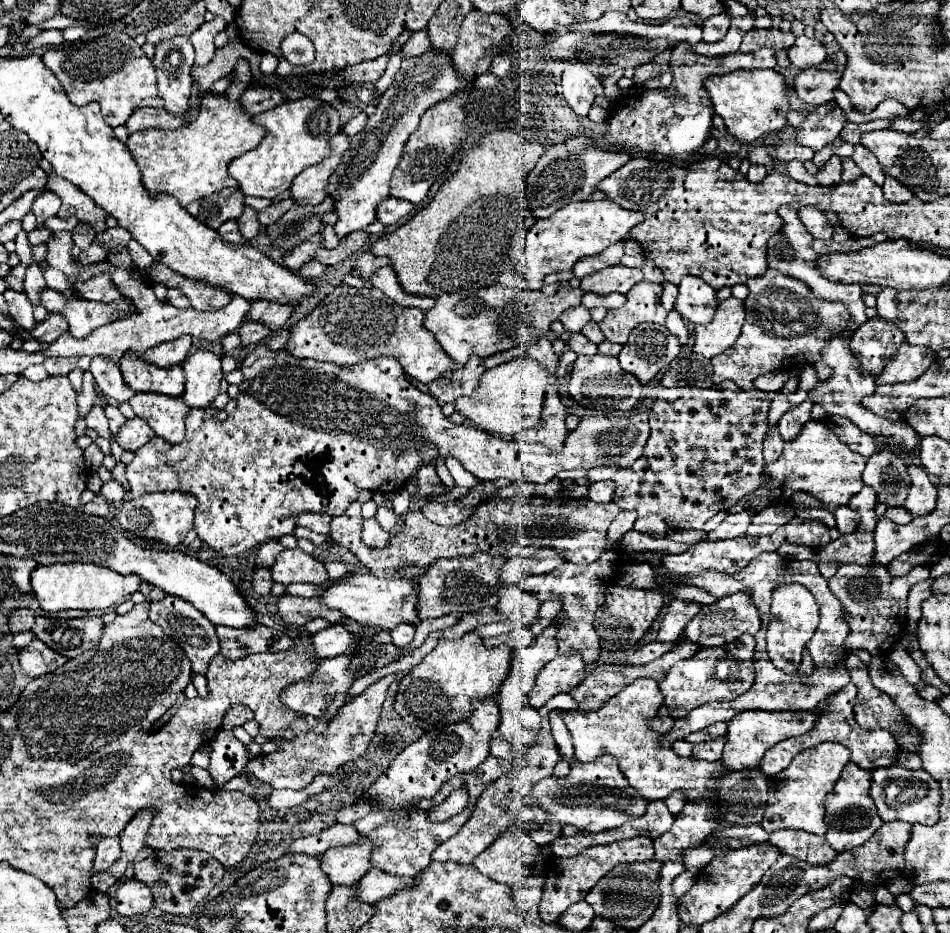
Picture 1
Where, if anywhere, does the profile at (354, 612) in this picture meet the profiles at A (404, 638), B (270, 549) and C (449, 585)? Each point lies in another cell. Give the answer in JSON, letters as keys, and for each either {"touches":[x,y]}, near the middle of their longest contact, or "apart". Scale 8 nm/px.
{"A":{"touches":[402,623]},"B":"apart","C":{"touches":[417,604]}}

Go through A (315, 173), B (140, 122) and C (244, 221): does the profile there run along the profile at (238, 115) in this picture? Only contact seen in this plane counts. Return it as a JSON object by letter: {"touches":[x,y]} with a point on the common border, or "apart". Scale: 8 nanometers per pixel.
{"A":"apart","B":{"touches":[156,128]},"C":"apart"}

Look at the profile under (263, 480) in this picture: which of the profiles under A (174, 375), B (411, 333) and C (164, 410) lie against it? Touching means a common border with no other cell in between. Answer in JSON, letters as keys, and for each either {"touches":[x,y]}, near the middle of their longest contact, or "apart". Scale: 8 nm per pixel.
{"A":"apart","B":{"touches":[353,364]},"C":{"touches":[184,433]}}

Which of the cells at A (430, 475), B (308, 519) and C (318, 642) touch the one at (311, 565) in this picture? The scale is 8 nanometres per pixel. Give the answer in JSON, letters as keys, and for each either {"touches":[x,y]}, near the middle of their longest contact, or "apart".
{"A":"apart","B":"apart","C":"apart"}

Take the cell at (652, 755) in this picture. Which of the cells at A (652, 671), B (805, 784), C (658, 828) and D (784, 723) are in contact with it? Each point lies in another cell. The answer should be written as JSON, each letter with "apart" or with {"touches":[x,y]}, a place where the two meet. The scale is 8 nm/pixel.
{"A":{"touches":[620,691]},"B":{"touches":[763,810]},"C":{"touches":[657,800]},"D":{"touches":[737,770]}}

